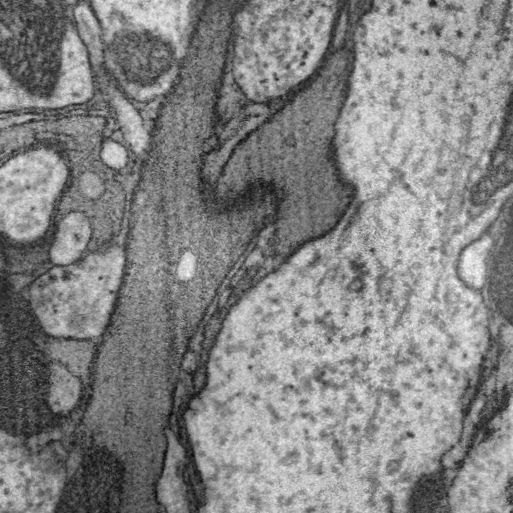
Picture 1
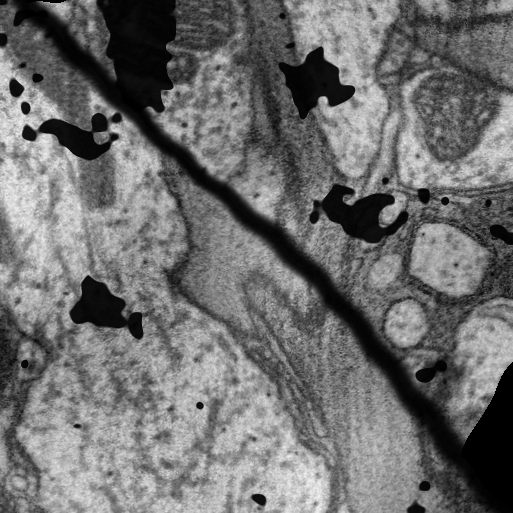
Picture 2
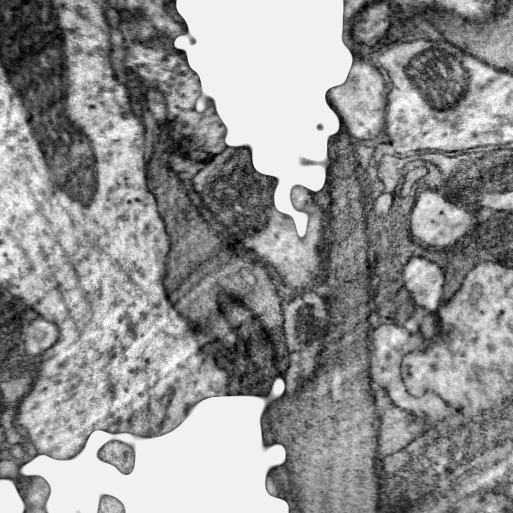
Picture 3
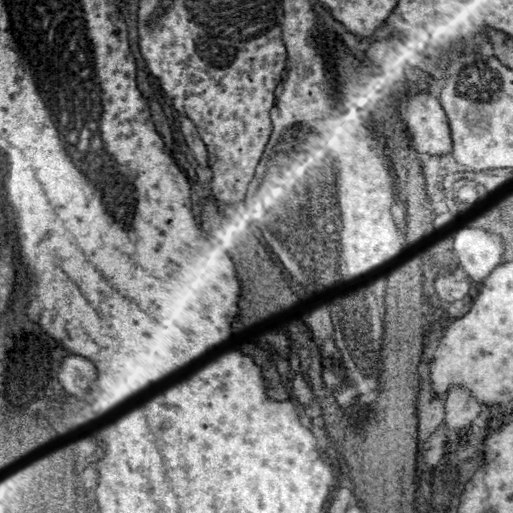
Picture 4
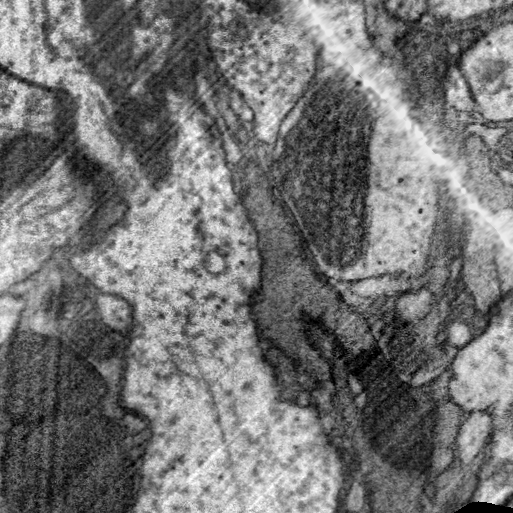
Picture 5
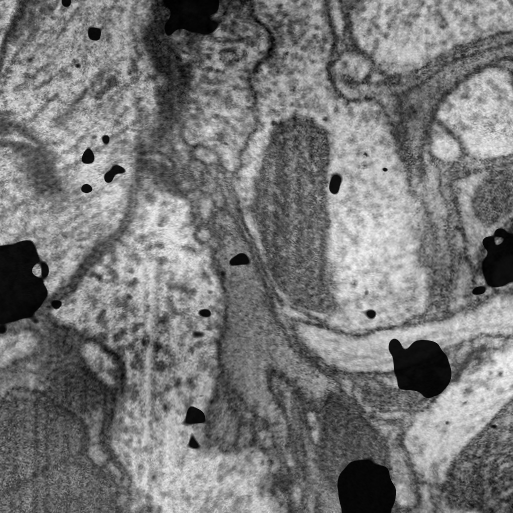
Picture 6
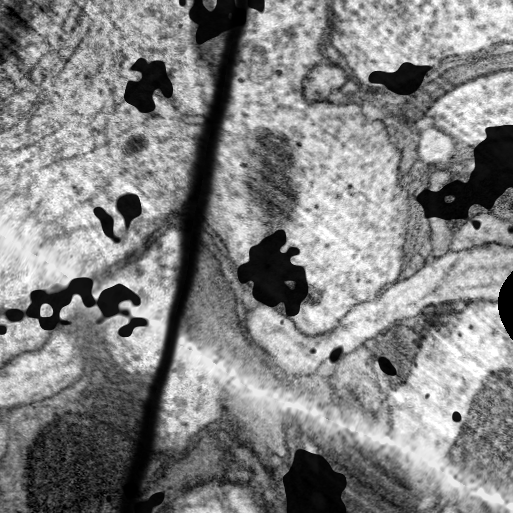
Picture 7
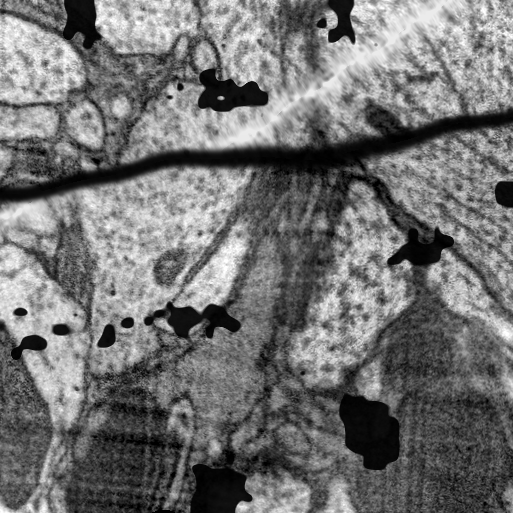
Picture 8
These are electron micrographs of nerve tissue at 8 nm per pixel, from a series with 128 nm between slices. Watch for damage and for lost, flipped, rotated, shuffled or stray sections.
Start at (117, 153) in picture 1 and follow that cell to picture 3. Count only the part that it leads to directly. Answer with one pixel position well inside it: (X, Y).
(383, 205)

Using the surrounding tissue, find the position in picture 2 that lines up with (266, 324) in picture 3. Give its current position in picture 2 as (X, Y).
(295, 337)

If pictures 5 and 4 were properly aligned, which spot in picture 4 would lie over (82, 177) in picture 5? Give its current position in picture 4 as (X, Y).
(47, 241)

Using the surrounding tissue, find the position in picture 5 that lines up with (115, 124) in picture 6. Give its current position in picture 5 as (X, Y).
(168, 79)

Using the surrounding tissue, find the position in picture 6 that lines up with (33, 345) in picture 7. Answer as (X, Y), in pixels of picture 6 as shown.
(13, 331)

